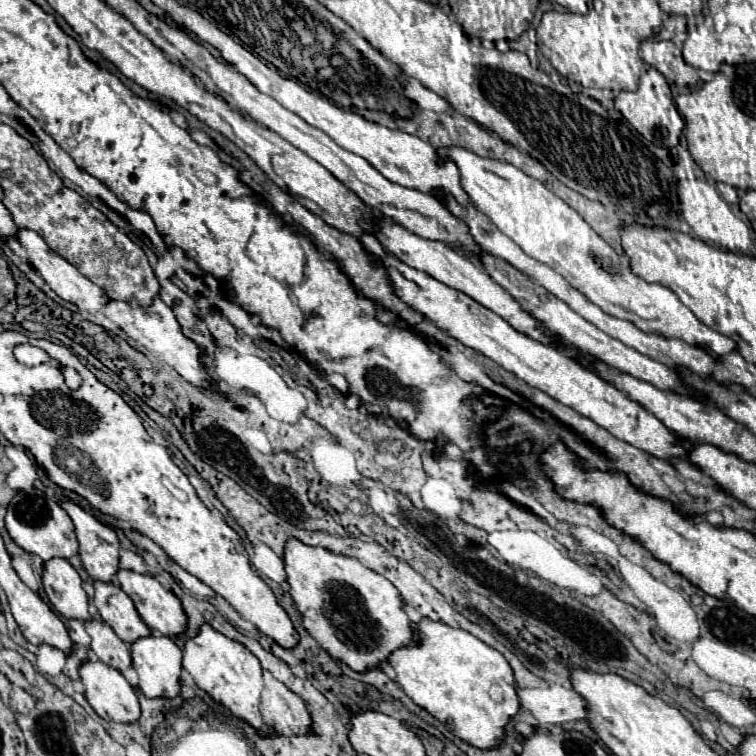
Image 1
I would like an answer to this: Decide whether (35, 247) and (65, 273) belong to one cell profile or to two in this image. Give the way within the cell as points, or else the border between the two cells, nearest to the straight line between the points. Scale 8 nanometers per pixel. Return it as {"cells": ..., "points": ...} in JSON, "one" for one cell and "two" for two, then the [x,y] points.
{"cells":"one","points":[[46,260],[54,272]]}

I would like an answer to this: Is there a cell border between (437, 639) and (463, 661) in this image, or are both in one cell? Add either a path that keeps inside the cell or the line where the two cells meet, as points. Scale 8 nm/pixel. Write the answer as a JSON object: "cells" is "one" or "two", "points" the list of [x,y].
{"cells":"one","points":[[453,646]]}

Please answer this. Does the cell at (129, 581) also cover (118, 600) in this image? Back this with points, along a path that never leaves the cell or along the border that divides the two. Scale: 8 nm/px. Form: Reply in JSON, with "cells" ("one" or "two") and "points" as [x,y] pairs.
{"cells":"two","points":[[114,581],[132,599],[142,621],[153,632]]}

